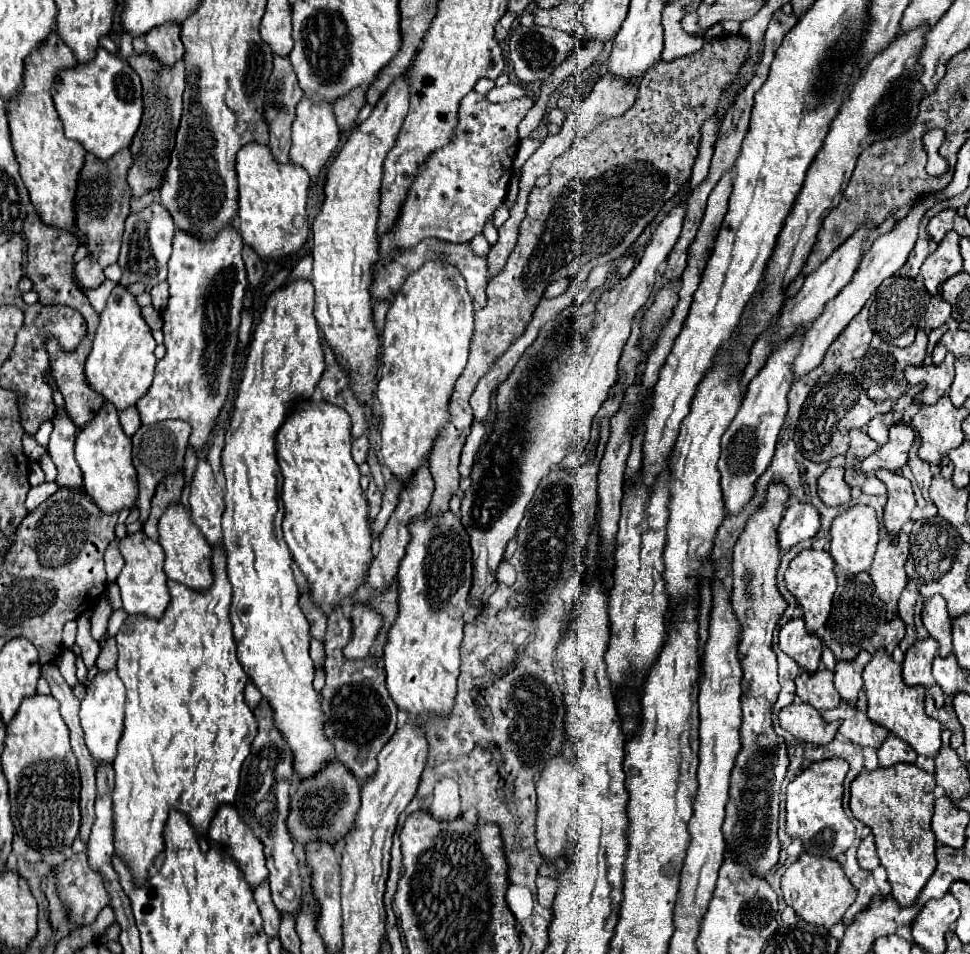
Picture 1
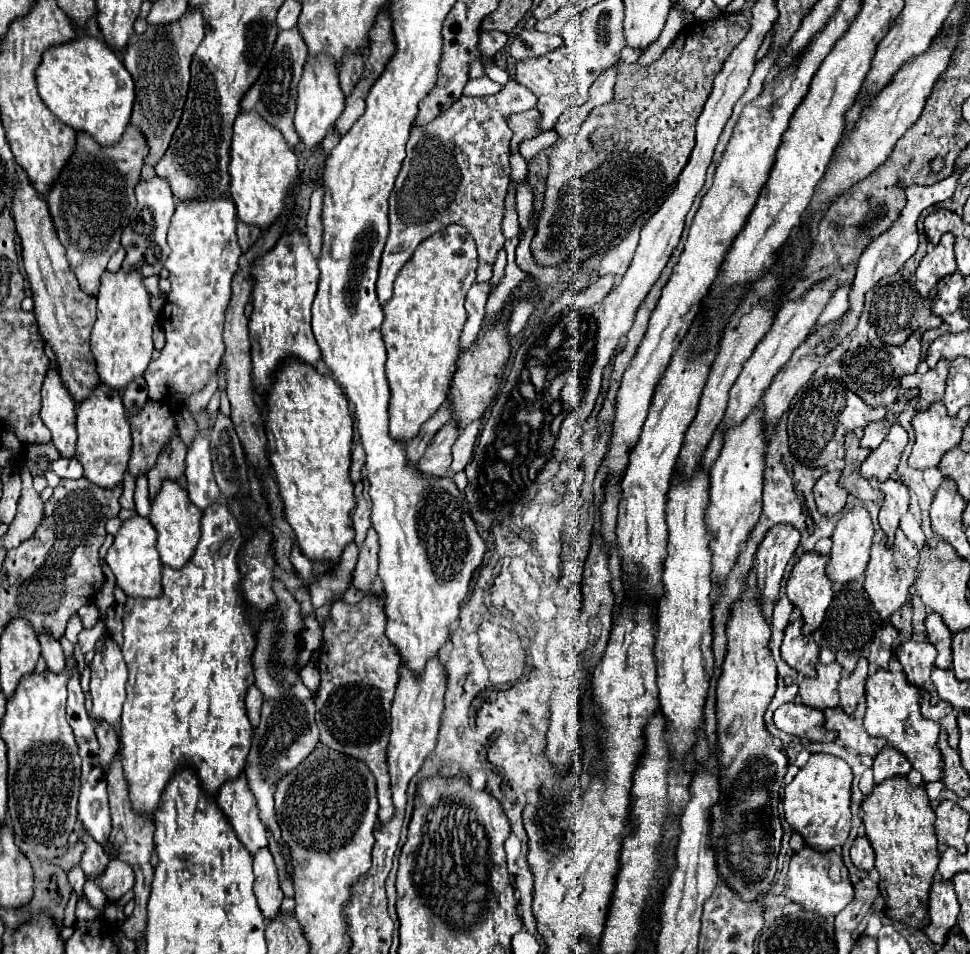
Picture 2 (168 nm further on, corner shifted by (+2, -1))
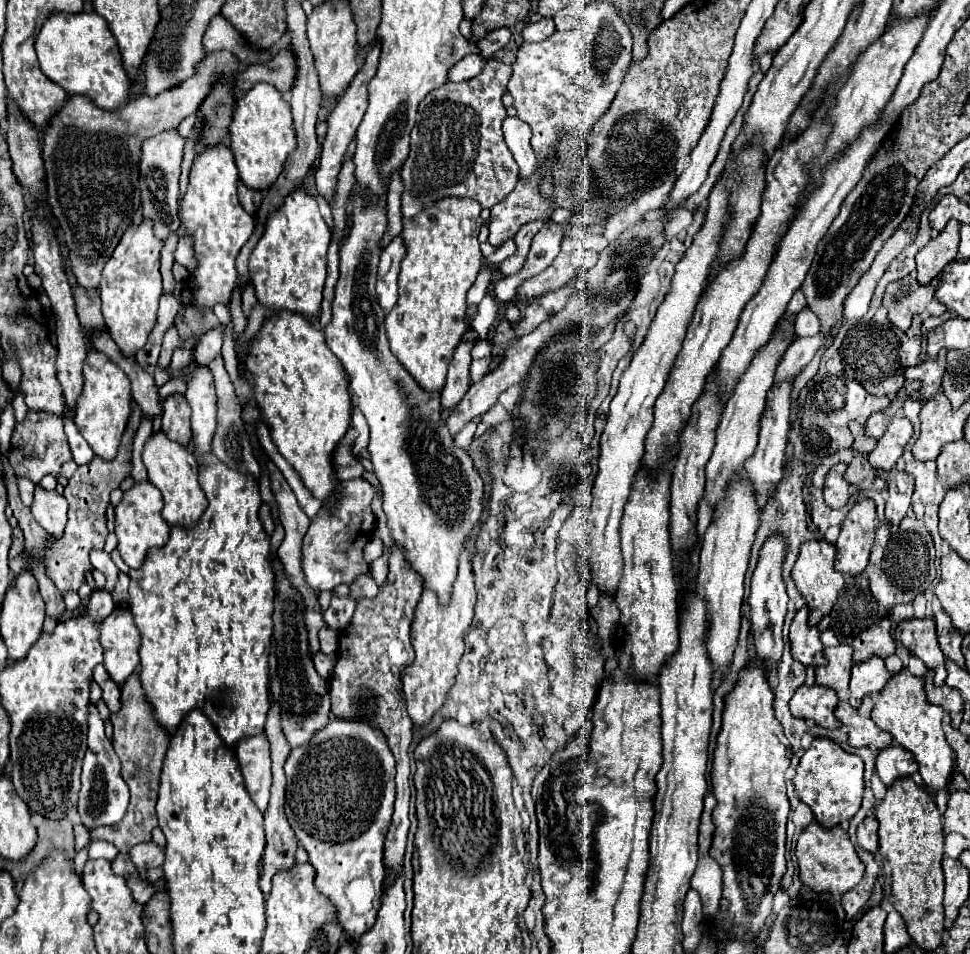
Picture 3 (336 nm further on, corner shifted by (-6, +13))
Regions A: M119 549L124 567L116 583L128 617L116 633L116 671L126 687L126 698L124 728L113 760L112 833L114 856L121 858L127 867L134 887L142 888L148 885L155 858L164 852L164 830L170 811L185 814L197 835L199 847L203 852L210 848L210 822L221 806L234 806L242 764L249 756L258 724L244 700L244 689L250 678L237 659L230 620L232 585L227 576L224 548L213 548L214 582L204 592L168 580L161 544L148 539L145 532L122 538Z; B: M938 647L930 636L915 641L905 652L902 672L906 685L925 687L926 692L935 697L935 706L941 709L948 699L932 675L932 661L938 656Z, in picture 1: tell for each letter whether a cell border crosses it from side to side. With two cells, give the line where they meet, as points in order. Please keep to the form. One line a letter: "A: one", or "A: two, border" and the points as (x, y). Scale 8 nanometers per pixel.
A: two, border (168, 580), (167, 587), (170, 599), (161, 618), (153, 619), (139, 613), (128, 615)
B: one

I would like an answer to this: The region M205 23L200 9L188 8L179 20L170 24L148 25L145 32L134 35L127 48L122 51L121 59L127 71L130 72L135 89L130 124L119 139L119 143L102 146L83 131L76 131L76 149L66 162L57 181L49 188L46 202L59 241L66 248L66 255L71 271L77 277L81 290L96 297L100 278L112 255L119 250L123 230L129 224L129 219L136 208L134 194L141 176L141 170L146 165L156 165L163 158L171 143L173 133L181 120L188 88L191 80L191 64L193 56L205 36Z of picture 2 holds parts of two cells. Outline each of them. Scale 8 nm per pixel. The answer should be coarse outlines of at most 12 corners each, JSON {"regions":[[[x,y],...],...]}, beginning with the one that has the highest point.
{"regions":[[[200,9],[134,35],[130,124],[156,165],[181,120]],[[128,124],[76,149],[46,202],[96,297],[136,208],[147,139]]]}

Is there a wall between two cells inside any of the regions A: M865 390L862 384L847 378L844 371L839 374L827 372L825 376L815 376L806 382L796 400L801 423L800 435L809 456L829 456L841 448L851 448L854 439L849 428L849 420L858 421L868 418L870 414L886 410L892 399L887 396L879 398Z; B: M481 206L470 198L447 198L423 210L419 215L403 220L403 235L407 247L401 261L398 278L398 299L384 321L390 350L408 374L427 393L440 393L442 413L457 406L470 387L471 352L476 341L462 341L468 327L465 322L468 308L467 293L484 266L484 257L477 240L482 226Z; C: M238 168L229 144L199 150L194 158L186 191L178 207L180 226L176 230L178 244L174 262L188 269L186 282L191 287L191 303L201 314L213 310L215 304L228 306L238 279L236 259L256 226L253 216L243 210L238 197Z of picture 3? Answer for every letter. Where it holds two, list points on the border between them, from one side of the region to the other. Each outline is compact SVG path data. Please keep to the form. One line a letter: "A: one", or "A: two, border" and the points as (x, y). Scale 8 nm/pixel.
A: one
B: two, border (461, 340), (450, 359), (445, 382), (440, 392)
C: two, border (179, 240), (188, 239), (191, 242), (195, 263), (188, 270)

